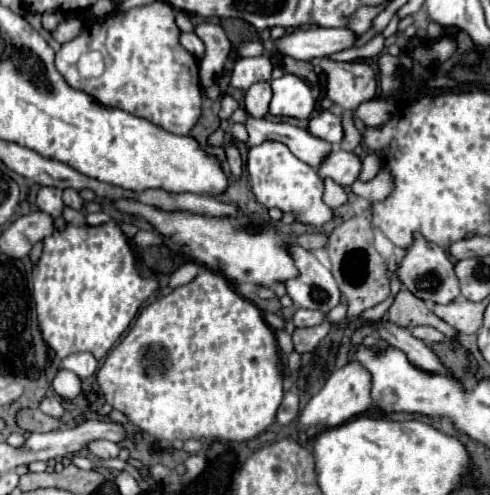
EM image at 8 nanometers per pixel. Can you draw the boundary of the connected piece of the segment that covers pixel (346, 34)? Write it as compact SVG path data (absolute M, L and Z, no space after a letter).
M309 28L285 34L273 40L281 56L291 56L295 60L311 60L319 56L329 56L351 48L355 34L347 28Z

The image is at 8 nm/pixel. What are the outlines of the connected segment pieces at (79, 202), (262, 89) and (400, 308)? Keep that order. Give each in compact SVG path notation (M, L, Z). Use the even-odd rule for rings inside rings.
M65 190L63 192L63 202L65 202L65 206L75 208L75 210L81 210L83 208L83 198L79 196L77 190Z
M257 82L245 92L245 112L253 118L263 118L269 110L271 86L267 82Z
M401 290L395 296L385 320L395 322L397 326L403 326L407 330L415 326L433 326L439 332L443 332L447 338L455 336L455 330L449 324L445 324L441 318L437 318L431 310L427 310L425 302L415 298L409 290Z

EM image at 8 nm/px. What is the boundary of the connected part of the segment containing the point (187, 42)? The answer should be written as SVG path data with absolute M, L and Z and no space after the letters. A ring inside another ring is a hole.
M181 32L179 42L181 42L181 46L183 46L187 52L191 52L195 58L203 58L203 56L205 56L205 46L203 46L203 42L199 40L199 36L197 36L195 32Z

